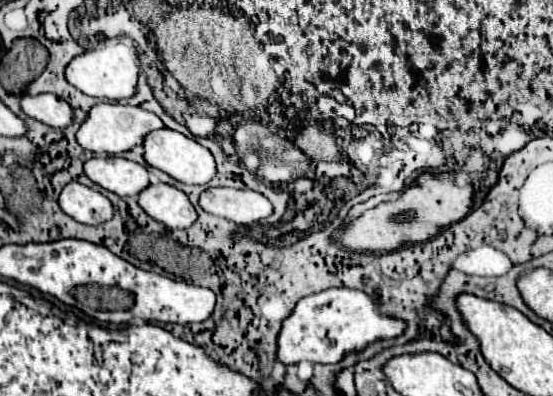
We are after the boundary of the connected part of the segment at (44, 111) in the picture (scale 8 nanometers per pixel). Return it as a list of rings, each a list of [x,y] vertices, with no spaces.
[[[21,94],[21,108],[27,116],[53,126],[53,128],[65,128],[71,118],[73,118],[73,110],[71,106],[57,98],[55,94],[37,94],[37,96],[29,96],[29,94]]]

